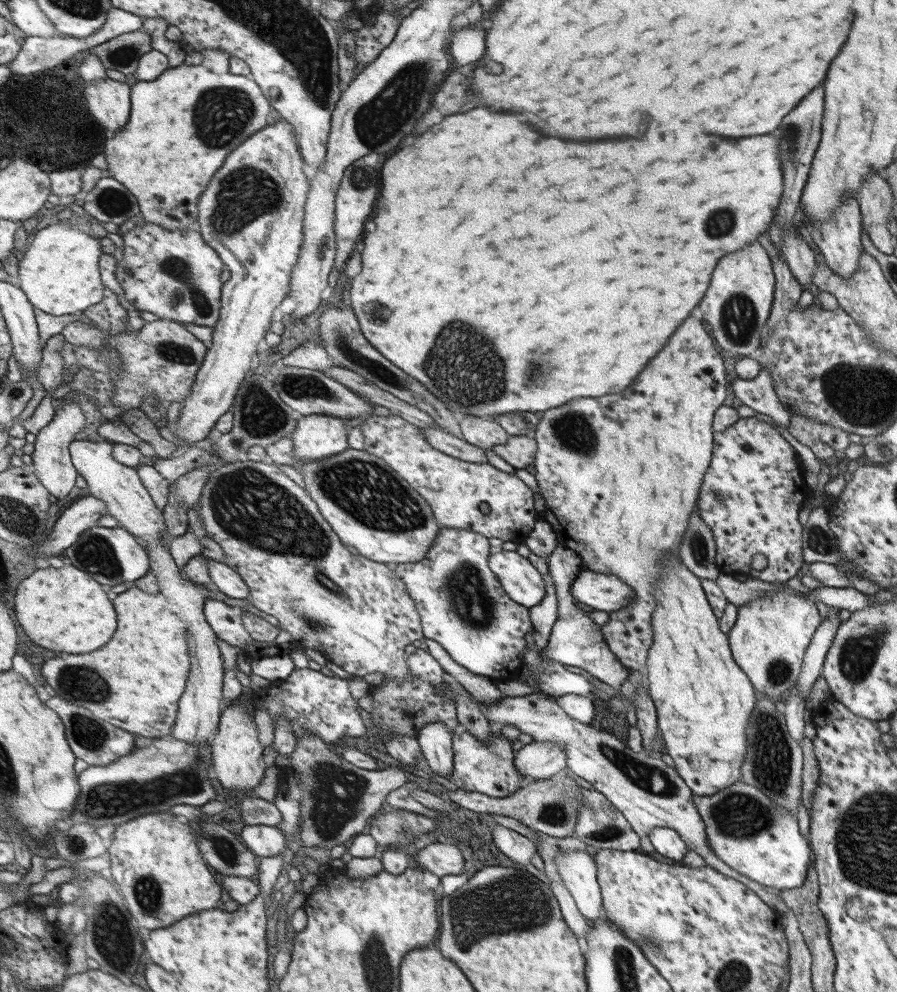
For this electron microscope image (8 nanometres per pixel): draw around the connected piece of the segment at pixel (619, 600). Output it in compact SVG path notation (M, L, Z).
M583 569L571 582L571 595L584 608L611 613L630 606L635 592L617 575Z

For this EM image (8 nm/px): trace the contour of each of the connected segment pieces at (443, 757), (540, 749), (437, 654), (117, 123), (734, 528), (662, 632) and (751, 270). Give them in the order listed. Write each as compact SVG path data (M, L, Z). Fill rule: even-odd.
M443 722L424 725L418 732L418 742L421 742L422 753L435 772L435 777L446 783L448 776L453 772L454 732Z
M533 741L516 754L516 767L526 781L547 780L568 768L568 755L556 743Z
M424 638L428 644L428 651L445 668L446 673L450 674L452 679L462 685L478 703L490 704L498 702L504 698L500 689L495 686L492 678L488 676L478 676L466 670L464 666L457 663L449 652L446 652L438 642Z
M110 78L87 82L86 96L104 130L122 132L132 116L133 86Z
M756 417L739 418L726 430L714 431L713 455L700 489L697 510L708 524L717 548L716 566L721 574L743 572L747 576L771 583L786 583L794 578L802 566L802 525L798 522L800 504L804 502L806 482L800 472L800 462L794 448L772 425L760 422ZM716 494L722 495L718 501ZM754 554L764 554L768 566L760 572L751 568Z
M678 555L665 556L663 576L655 582L655 597L658 604L653 616L654 642L647 658L649 695L657 708L657 723L667 754L673 758L678 774L689 783L694 796L710 796L741 780L741 765L746 757L745 730L756 708L756 692L749 676L733 658L728 636L718 628L718 618L706 600L700 578Z
M755 241L745 246L738 254L722 258L722 266L718 266L718 274L714 274L714 290L710 290L710 298L706 298L706 306L702 306L702 316L724 350L749 357L760 346L764 336L764 324L774 300L776 278L770 256L762 245Z

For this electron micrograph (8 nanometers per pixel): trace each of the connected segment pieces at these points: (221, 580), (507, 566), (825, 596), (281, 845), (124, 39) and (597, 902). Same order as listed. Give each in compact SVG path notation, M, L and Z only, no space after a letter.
M209 558L209 565L214 578L214 585L232 598L248 599L253 593L246 579L228 563Z
M497 550L490 557L490 566L514 602L529 608L541 605L545 598L543 576L525 557L517 551Z
M853 586L846 588L820 587L807 594L812 602L822 602L827 607L836 607L838 611L848 610L851 613L862 611L872 602L868 595L855 589Z
M257 824L246 826L241 831L245 843L264 859L271 860L282 856L282 852L288 849L288 838L279 826Z
M141 29L117 36L94 49L106 68L119 70L126 75L138 72L142 57L155 48L152 35Z
M571 850L559 852L555 863L565 888L570 891L584 918L590 922L605 917L595 859L584 850Z

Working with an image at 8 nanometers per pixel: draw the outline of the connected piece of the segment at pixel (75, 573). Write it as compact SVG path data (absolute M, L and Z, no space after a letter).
M70 565L38 570L22 582L18 592L18 620L38 644L70 654L90 654L104 648L120 626L114 600L104 586L88 572Z

